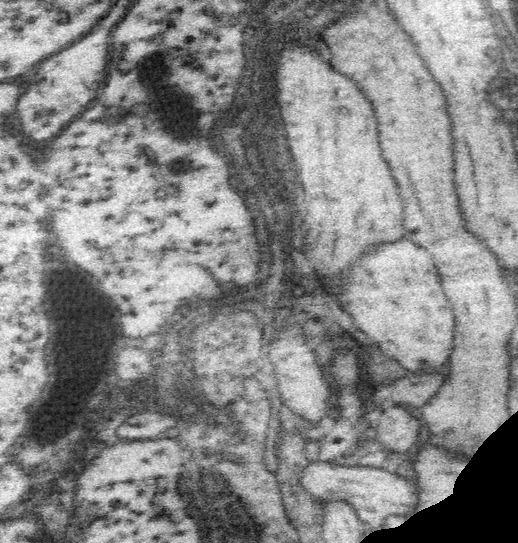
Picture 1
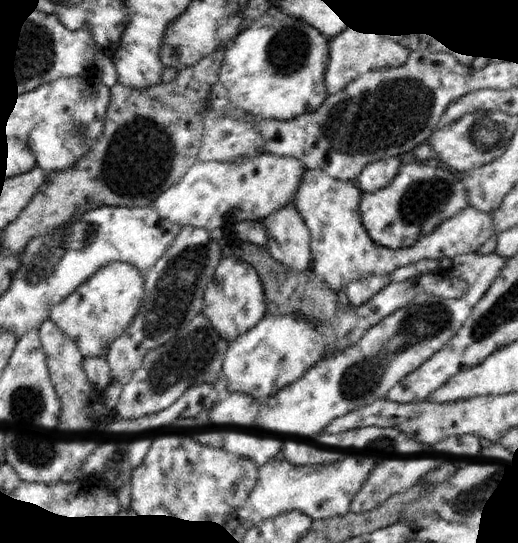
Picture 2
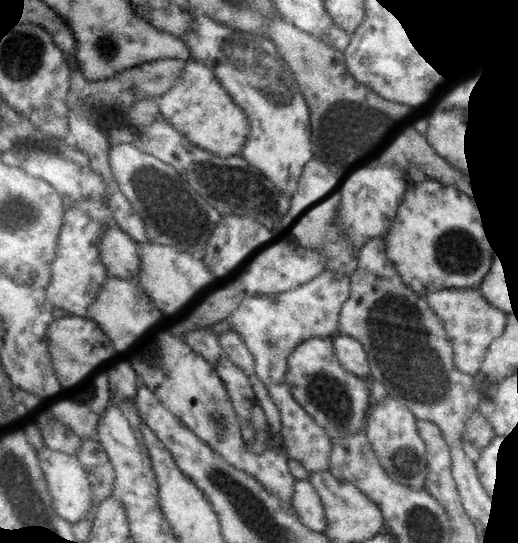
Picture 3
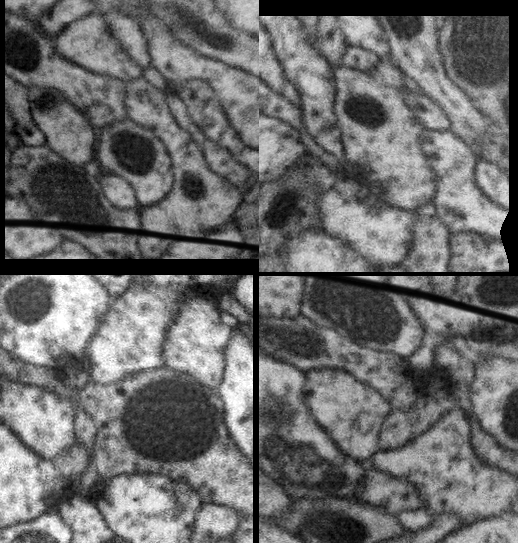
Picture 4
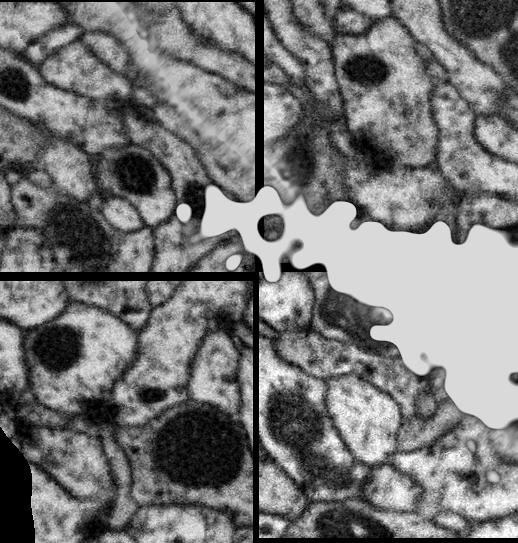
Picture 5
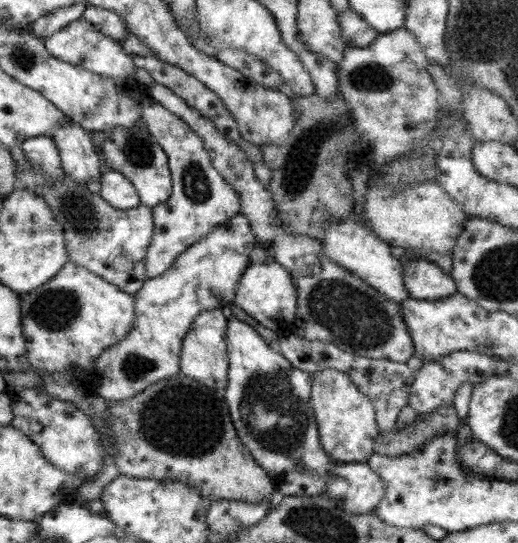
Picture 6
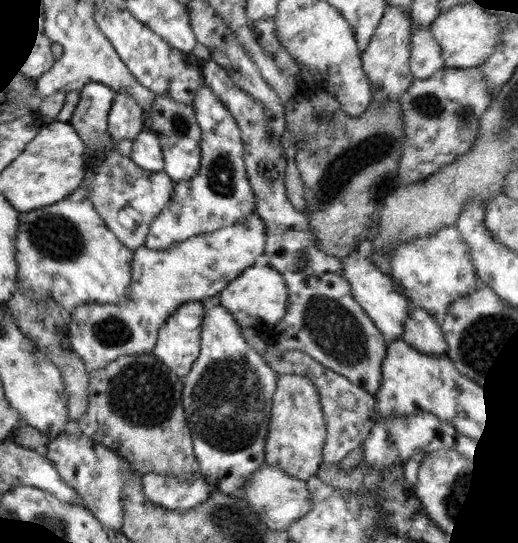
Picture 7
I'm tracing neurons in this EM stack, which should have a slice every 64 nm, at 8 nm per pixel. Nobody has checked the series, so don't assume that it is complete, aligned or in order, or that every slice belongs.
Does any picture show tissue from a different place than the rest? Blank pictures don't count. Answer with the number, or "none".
1

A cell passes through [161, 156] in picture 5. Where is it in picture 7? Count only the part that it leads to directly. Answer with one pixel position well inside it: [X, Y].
[221, 193]

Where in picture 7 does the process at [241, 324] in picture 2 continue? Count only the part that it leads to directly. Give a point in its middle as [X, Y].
[257, 297]

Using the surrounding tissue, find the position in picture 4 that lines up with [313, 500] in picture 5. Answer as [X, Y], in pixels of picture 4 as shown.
[289, 494]

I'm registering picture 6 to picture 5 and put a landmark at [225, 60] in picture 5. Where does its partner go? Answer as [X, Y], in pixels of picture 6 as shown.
[241, 54]

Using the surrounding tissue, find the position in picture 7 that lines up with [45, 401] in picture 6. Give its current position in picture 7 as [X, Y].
[21, 338]

